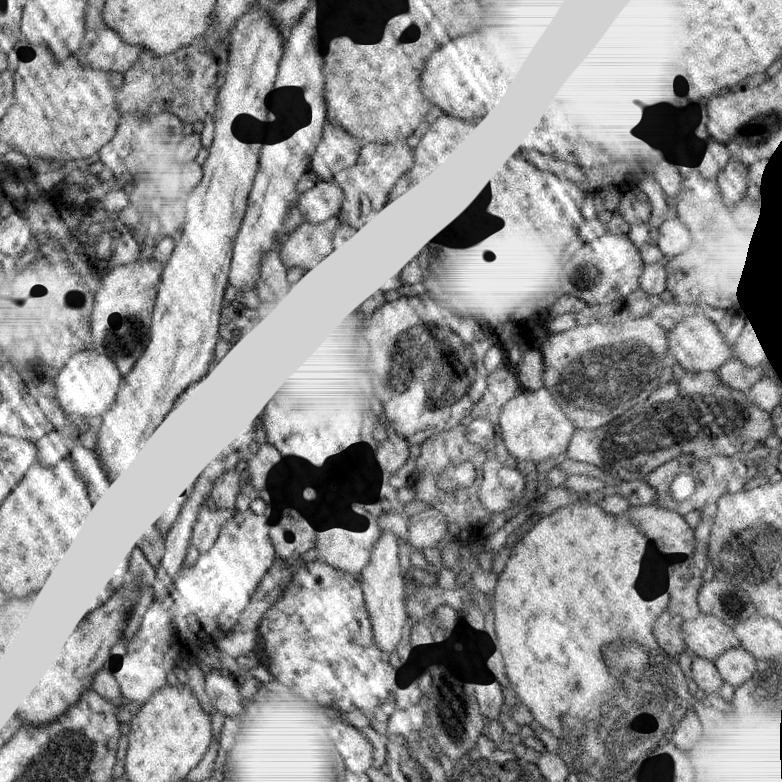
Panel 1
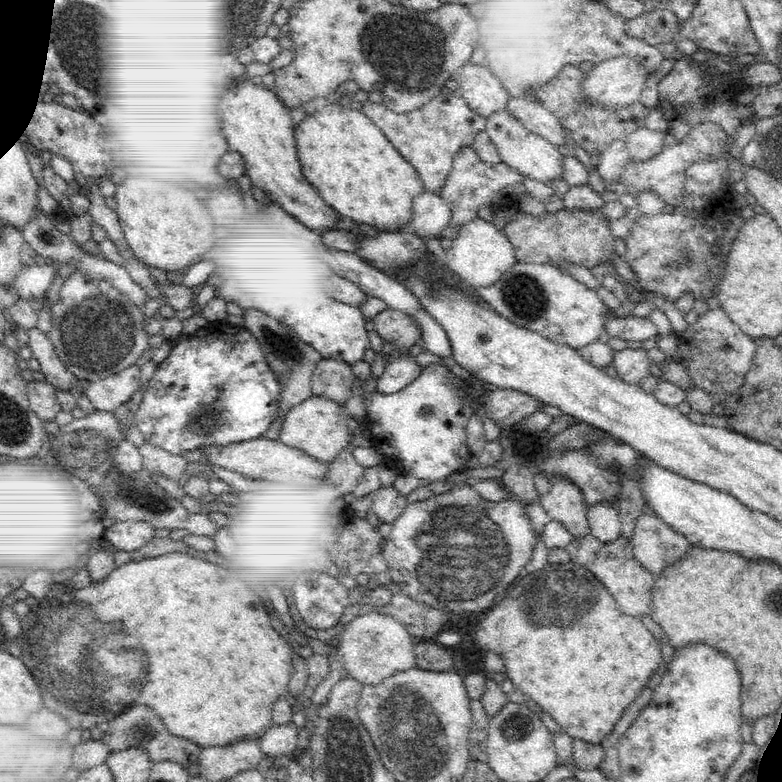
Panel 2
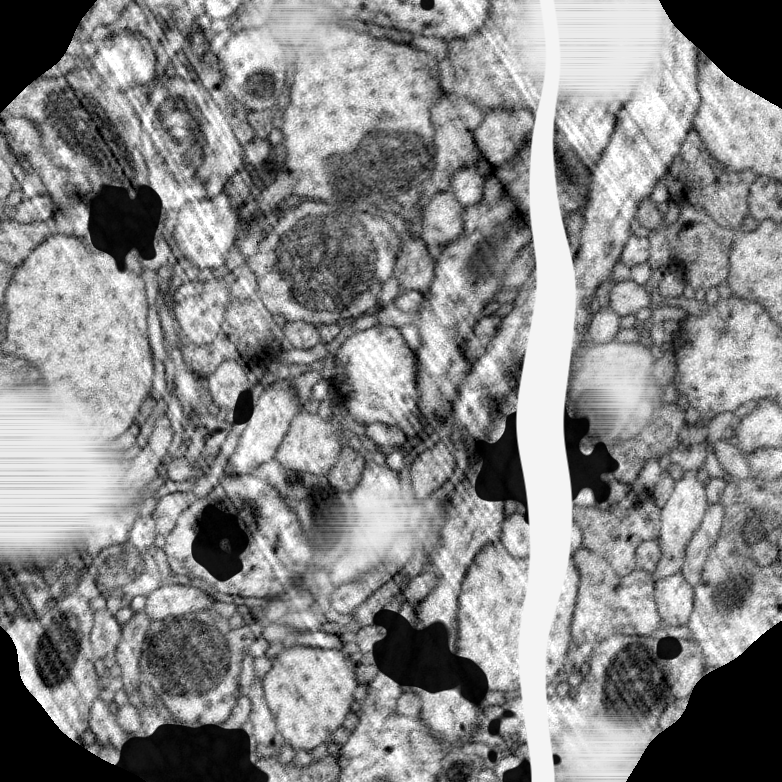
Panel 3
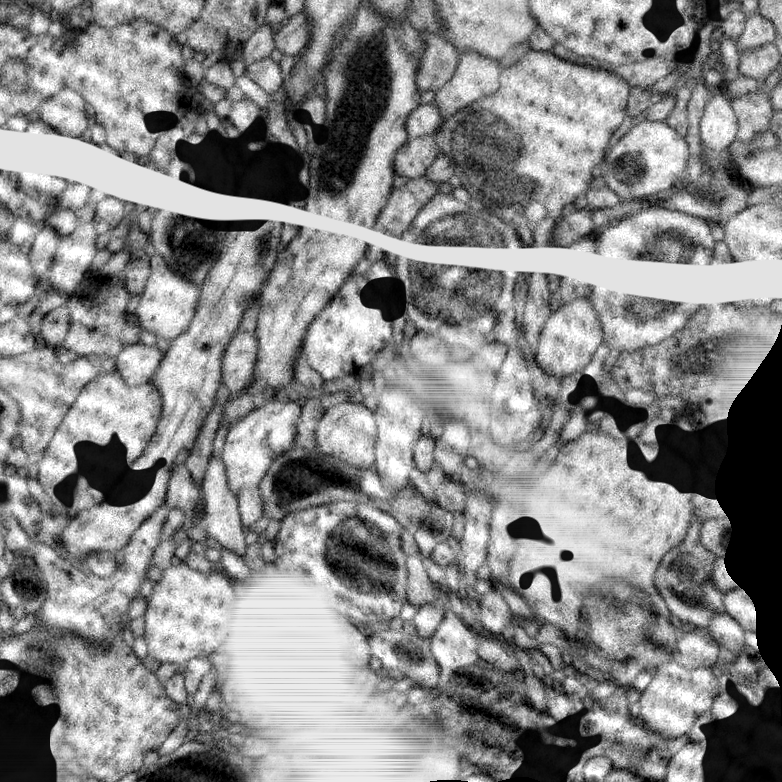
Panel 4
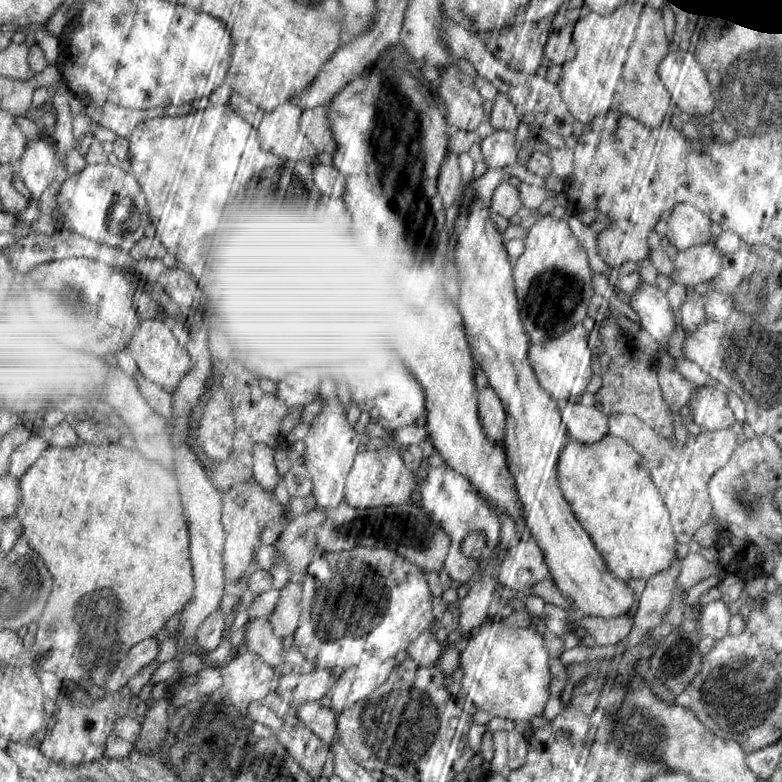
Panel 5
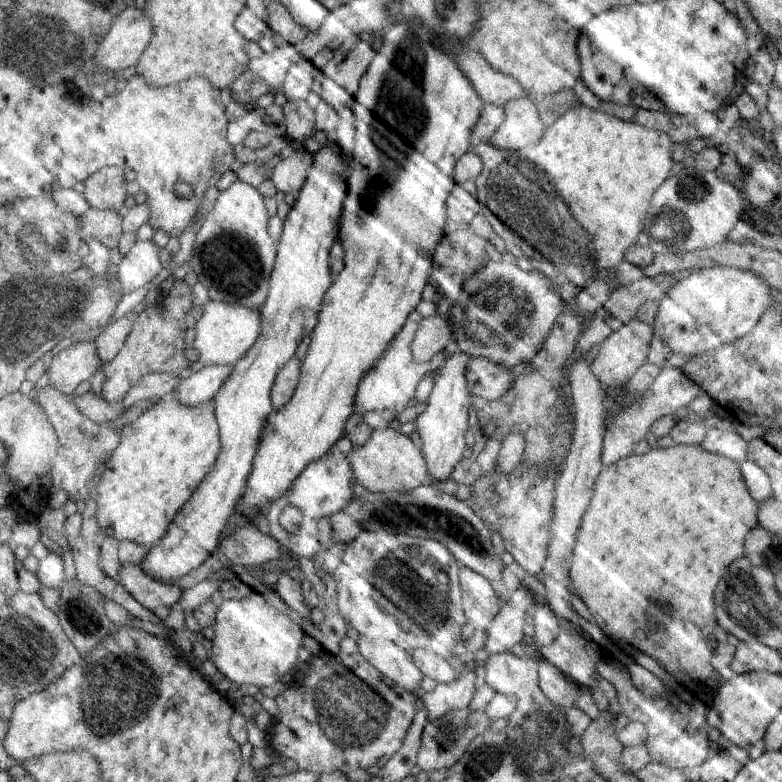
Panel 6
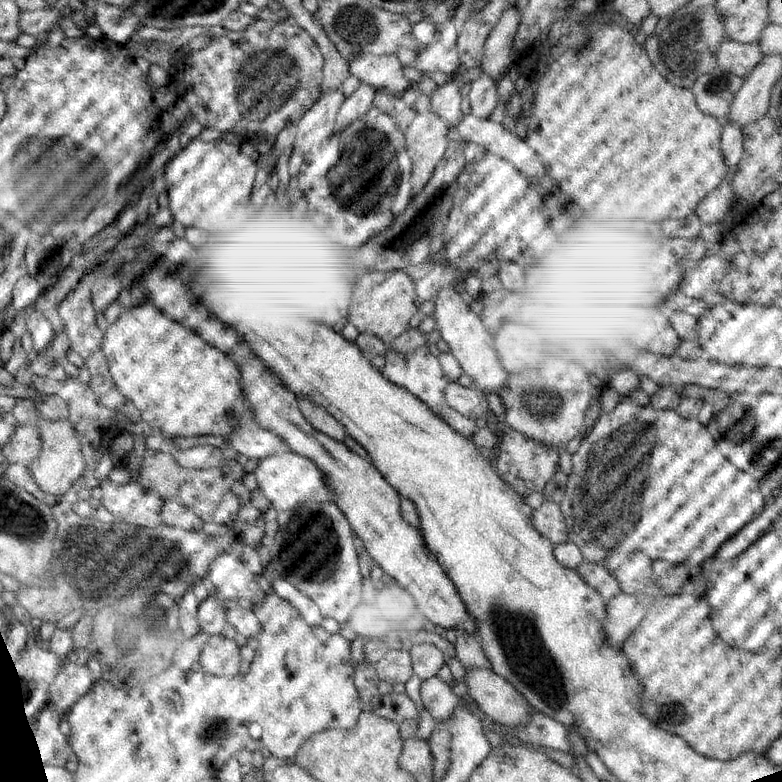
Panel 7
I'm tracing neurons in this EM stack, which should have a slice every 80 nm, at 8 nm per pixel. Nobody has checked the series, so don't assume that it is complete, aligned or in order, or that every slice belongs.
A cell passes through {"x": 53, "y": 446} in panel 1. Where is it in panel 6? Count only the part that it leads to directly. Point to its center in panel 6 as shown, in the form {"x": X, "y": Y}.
{"x": 200, "y": 389}

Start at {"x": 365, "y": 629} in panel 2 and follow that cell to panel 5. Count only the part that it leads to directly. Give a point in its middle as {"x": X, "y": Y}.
{"x": 160, "y": 358}

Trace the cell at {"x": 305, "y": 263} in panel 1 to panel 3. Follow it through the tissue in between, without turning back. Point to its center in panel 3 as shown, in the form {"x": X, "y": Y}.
{"x": 442, "y": 215}

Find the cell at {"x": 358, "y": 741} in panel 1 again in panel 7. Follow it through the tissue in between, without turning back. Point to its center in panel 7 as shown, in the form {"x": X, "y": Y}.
{"x": 317, "y": 125}

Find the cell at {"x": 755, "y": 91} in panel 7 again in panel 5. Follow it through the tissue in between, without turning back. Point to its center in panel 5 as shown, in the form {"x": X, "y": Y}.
{"x": 1, "y": 500}

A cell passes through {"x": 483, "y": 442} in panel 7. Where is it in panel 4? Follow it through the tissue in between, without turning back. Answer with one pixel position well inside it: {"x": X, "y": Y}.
{"x": 348, "y": 333}

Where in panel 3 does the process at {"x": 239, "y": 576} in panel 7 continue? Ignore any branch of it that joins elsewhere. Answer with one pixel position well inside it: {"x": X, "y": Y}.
{"x": 681, "y": 514}

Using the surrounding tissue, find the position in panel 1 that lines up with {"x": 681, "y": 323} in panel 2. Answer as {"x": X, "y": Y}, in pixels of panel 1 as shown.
{"x": 123, "y": 178}

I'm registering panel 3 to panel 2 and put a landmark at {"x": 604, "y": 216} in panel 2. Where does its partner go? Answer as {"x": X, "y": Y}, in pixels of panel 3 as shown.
{"x": 701, "y": 433}

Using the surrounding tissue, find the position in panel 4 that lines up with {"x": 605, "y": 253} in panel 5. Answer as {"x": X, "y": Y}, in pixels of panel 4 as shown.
{"x": 146, "y": 149}

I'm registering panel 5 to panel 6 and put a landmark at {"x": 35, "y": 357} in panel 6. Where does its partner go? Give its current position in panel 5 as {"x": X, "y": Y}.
{"x": 744, "y": 399}

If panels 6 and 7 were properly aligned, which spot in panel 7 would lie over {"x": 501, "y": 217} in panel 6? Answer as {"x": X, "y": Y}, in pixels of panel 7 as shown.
{"x": 579, "y": 492}

